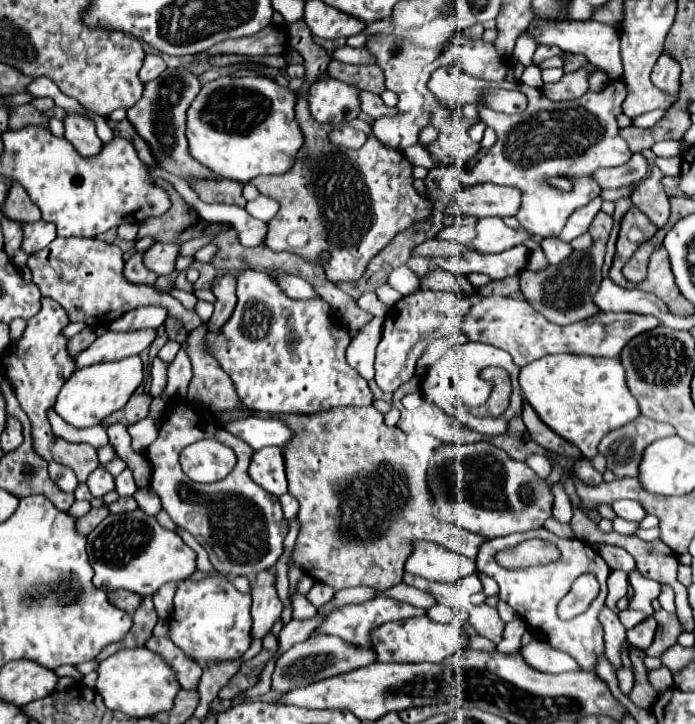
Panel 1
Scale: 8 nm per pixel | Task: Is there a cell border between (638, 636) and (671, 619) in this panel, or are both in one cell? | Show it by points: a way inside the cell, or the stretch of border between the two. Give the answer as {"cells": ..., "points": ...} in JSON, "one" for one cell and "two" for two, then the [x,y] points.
{"cells":"two","points":[[645,650],[647,650],[651,646],[651,643],[653,642],[657,630],[657,622],[653,619],[653,616]]}

